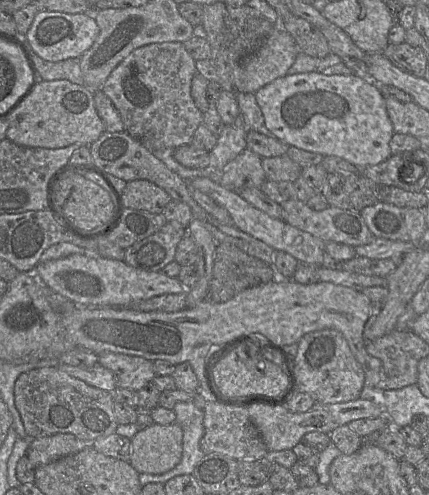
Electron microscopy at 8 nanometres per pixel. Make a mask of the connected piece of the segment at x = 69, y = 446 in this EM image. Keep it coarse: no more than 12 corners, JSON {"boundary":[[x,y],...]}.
{"boundary":[[68,433],[30,440],[25,457],[39,467],[90,442]]}

